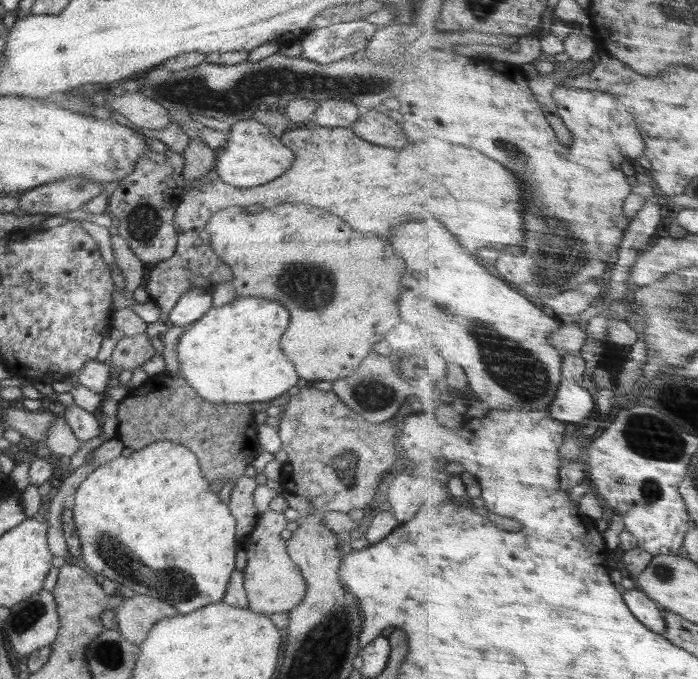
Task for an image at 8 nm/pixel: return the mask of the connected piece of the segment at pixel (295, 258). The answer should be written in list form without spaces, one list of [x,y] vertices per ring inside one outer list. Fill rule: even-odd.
[[[282,204],[282,206],[268,208],[268,210],[252,214],[246,212],[245,208],[228,207],[221,211],[216,211],[208,219],[204,235],[214,252],[231,269],[234,276],[231,284],[234,286],[234,290],[238,292],[238,297],[258,296],[258,298],[276,300],[278,304],[282,304],[290,312],[290,326],[286,328],[280,344],[282,352],[294,364],[298,376],[304,378],[304,380],[312,382],[328,380],[328,382],[334,382],[339,378],[350,376],[360,366],[360,360],[372,350],[372,346],[378,340],[382,340],[390,328],[394,328],[400,322],[396,302],[398,302],[398,296],[400,296],[400,278],[404,274],[404,260],[392,250],[388,240],[382,240],[382,238],[376,238],[376,236],[364,236],[364,234],[352,230],[342,218],[338,218],[338,216],[334,216],[334,214],[330,214],[330,212],[326,212],[322,208],[314,208],[314,206],[308,206],[308,204]]]

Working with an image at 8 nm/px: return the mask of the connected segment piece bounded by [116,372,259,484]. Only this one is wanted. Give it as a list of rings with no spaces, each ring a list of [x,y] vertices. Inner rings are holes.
[[[166,372],[150,376],[142,386],[132,389],[117,404],[119,420],[116,437],[125,447],[140,450],[154,441],[169,440],[188,447],[198,459],[202,475],[208,484],[214,480],[238,480],[247,466],[258,455],[256,412],[239,403],[210,404],[202,400],[182,374],[172,376]],[[206,410],[212,410],[206,414]]]

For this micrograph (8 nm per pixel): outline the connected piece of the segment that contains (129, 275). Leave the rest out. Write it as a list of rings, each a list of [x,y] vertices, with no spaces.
[[[113,233],[110,241],[116,258],[115,264],[118,265],[126,281],[125,290],[132,294],[136,288],[143,286],[146,282],[146,275],[144,274],[146,264],[142,263],[130,250],[124,238]]]

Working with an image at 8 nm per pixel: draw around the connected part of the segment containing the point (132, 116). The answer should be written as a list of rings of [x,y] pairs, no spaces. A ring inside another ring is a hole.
[[[125,93],[122,96],[106,96],[106,102],[110,110],[120,112],[136,128],[148,130],[164,129],[170,121],[167,108],[154,99],[150,99],[144,93]]]

